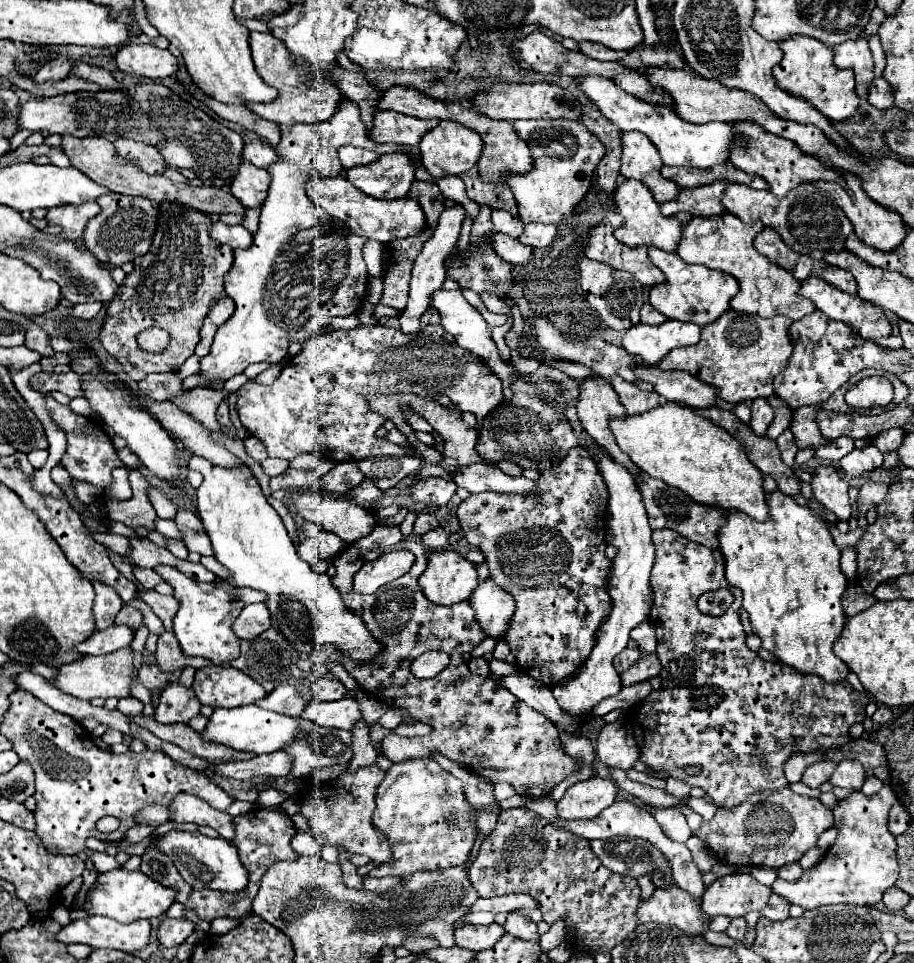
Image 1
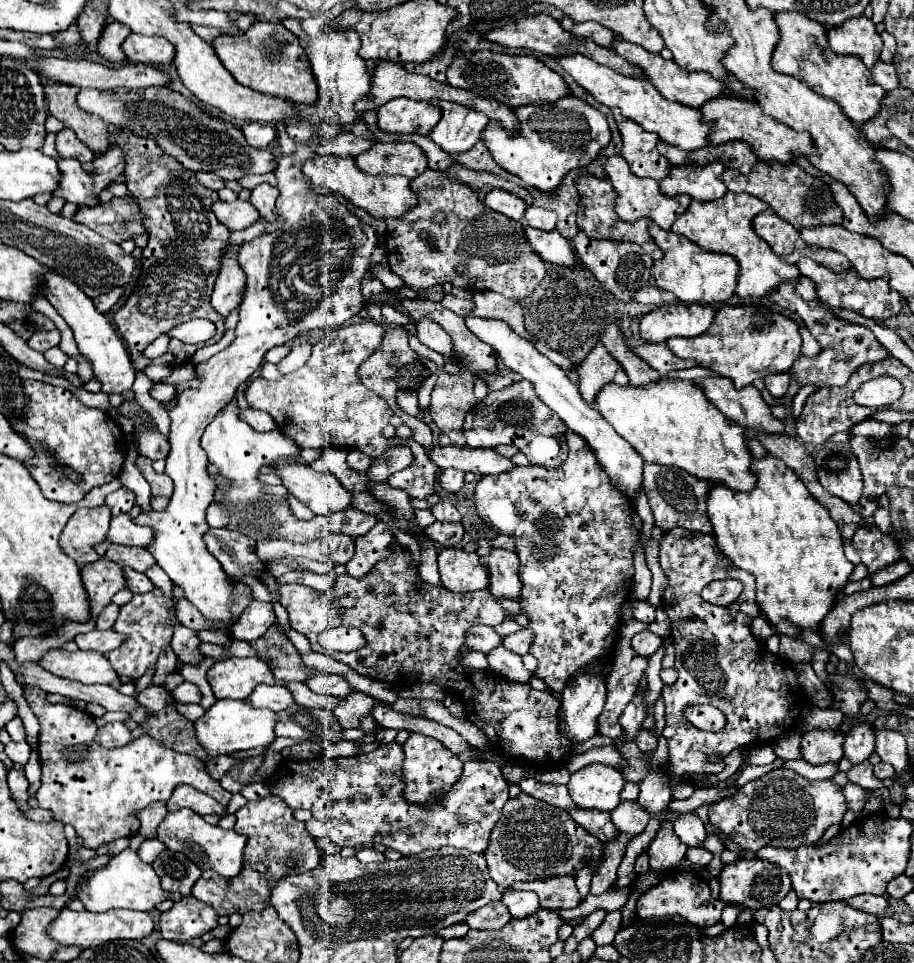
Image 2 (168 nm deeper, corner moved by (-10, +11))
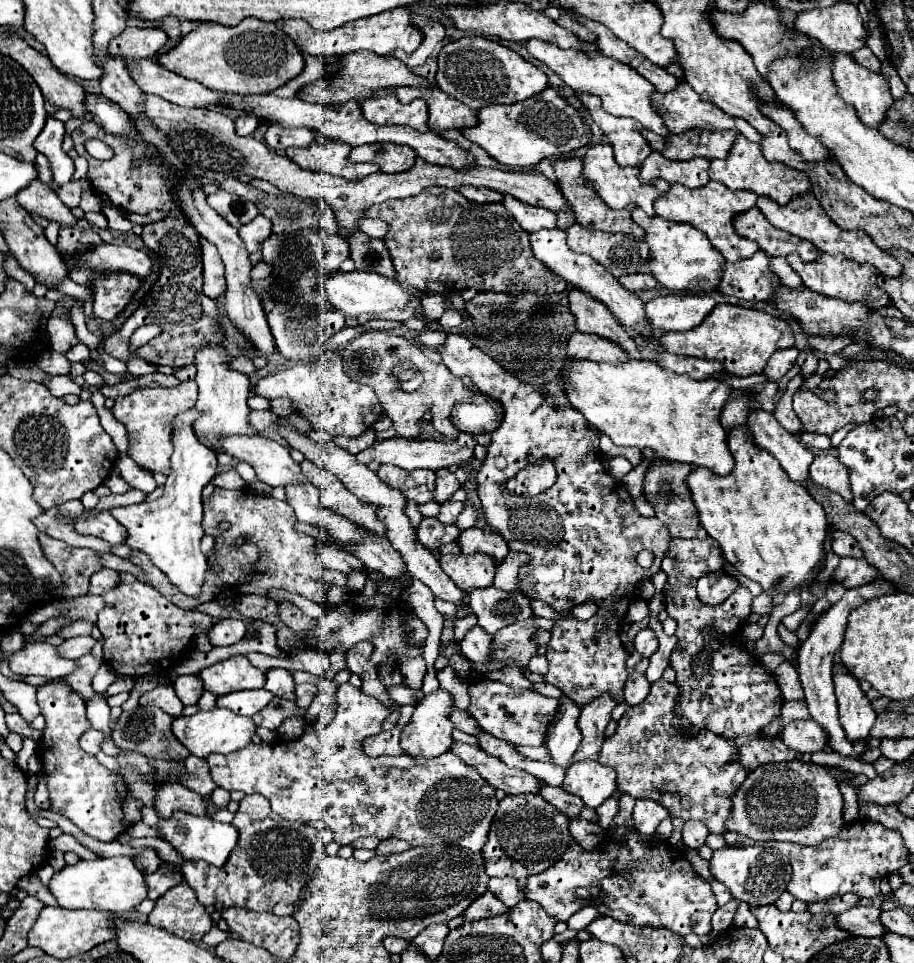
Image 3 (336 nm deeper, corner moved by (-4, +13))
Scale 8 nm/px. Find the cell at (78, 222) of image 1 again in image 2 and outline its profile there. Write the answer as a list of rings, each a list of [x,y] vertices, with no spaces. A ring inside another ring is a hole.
[[[58,157],[58,167],[60,167],[60,187],[52,195],[62,197],[64,201],[70,201],[76,205],[100,203],[100,199],[92,197],[92,179],[82,169],[82,163],[78,159]]]

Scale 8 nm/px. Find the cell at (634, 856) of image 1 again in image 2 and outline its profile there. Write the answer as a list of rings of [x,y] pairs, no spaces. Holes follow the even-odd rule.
[[[576,807],[576,811],[570,811],[570,817],[602,843],[608,843],[618,835],[608,811],[580,811],[580,807]]]

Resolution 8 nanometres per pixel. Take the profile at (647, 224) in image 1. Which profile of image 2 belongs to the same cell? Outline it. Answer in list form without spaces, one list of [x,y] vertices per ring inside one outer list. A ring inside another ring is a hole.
[[[612,155],[606,159],[604,163],[604,171],[616,191],[616,213],[622,221],[638,221],[642,217],[648,217],[652,219],[660,229],[664,231],[670,231],[670,225],[688,209],[690,205],[690,197],[688,195],[674,195],[674,197],[666,197],[660,193],[658,189],[658,181],[654,179],[642,179],[642,177],[636,177],[632,175],[628,163],[624,161],[622,155]]]

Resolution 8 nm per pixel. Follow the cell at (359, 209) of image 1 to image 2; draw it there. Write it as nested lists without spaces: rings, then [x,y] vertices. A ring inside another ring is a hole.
[[[316,155],[316,159],[308,159],[308,163],[304,163],[302,173],[308,175],[312,179],[312,183],[328,187],[334,193],[340,193],[344,197],[348,197],[356,207],[366,209],[368,213],[372,213],[378,219],[386,219],[386,217],[400,217],[404,211],[408,211],[410,207],[414,207],[418,203],[416,195],[410,191],[408,179],[404,179],[402,175],[364,175],[356,163],[354,157],[350,155]]]

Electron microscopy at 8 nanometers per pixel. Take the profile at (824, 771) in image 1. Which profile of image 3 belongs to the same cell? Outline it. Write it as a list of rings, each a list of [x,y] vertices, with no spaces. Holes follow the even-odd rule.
[[[814,719],[794,721],[782,729],[782,741],[802,755],[812,755],[828,745],[828,733]]]

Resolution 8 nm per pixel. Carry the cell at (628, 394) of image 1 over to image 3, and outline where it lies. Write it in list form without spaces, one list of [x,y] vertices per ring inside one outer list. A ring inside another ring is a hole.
[[[572,289],[570,291],[570,311],[576,315],[578,331],[596,333],[620,345],[630,355],[630,359],[642,359],[638,345],[634,343],[630,333],[622,327],[622,323],[616,321],[616,317],[610,313],[606,305],[602,305],[588,293]]]

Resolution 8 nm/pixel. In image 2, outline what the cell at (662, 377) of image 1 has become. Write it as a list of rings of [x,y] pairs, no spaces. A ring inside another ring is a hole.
[[[708,377],[706,381],[704,379],[696,379],[696,383],[700,387],[704,387],[708,383],[708,399],[712,405],[716,405],[728,419],[732,419],[734,423],[738,423],[740,427],[744,429],[754,429],[758,433],[768,433],[768,435],[780,435],[784,433],[784,423],[774,419],[770,407],[764,403],[760,391],[754,387],[754,385],[748,385],[748,387],[742,387],[742,389],[736,389],[734,383],[728,379],[728,377]]]

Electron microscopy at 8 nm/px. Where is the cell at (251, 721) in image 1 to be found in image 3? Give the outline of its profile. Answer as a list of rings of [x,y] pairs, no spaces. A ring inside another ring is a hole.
[[[214,707],[210,711],[198,711],[192,717],[178,717],[174,719],[174,735],[190,749],[196,757],[208,757],[212,753],[234,753],[246,745],[250,745],[250,739],[256,735],[256,723],[250,717],[238,715],[230,709]]]

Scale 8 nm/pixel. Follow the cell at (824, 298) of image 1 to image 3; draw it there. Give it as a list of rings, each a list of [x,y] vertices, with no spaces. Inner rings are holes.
[[[822,253],[822,257],[814,263],[802,263],[798,255],[788,255],[786,257],[790,267],[800,275],[800,279],[804,281],[804,285],[824,297],[836,297],[848,303],[864,303],[868,309],[880,309],[880,307],[888,307],[890,305],[890,297],[884,289],[880,289],[876,285],[878,279],[878,269],[874,269],[872,265],[858,265],[852,261],[846,261],[844,257],[832,257]]]

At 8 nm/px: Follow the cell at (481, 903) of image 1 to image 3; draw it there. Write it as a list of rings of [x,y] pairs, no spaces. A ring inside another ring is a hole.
[[[630,831],[624,847],[608,839],[594,853],[584,851],[572,841],[554,865],[518,883],[526,899],[540,903],[558,921],[568,921],[578,909],[592,905],[602,915],[622,923],[668,927],[678,935],[706,935],[710,931],[710,917],[718,909],[708,881],[700,879],[682,849],[658,841],[656,835],[640,837],[636,831]]]

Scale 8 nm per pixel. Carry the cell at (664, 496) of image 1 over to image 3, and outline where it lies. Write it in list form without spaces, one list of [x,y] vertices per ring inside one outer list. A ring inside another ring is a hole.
[[[654,461],[644,477],[644,497],[654,507],[656,517],[668,527],[672,537],[684,537],[684,539],[704,539],[708,533],[704,531],[696,505],[692,501],[690,489],[686,485],[688,475],[692,473],[692,467],[686,463],[674,463],[674,461]]]

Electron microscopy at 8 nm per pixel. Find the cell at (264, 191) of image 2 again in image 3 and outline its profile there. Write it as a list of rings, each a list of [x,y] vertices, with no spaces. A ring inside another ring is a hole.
[[[256,203],[256,207],[258,207],[260,215],[258,215],[254,221],[246,223],[246,225],[240,229],[240,239],[246,243],[246,249],[248,249],[248,253],[250,253],[250,261],[252,261],[252,263],[258,263],[258,253],[260,253],[262,241],[264,241],[266,237],[270,237],[270,233],[272,233],[272,221],[262,215],[262,211],[264,211],[266,207],[264,207],[262,203]]]

